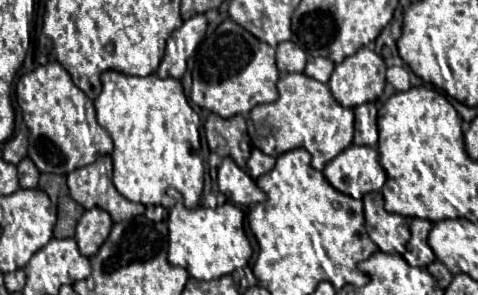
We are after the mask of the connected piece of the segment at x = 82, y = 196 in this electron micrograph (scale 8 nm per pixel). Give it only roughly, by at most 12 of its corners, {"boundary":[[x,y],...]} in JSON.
{"boundary":[[110,155],[67,175],[71,197],[115,223],[145,211],[111,183]]}

